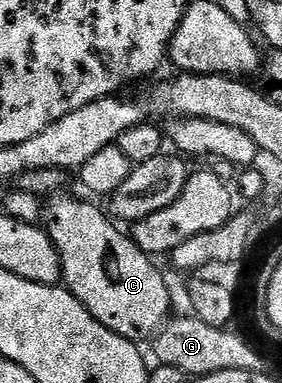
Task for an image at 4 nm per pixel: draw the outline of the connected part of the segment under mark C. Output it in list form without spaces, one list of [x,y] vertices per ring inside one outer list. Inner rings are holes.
[[[65,192],[50,197],[44,203],[41,222],[61,257],[61,276],[64,289],[68,293],[74,294],[93,313],[94,323],[100,324],[108,333],[118,339],[152,339],[157,331],[165,325],[171,314],[169,311],[169,286],[165,283],[164,276],[157,271],[157,266],[153,263],[156,261],[150,255],[144,254],[126,231],[124,234],[123,231],[117,230],[118,223],[106,211],[105,214],[99,207],[92,206],[89,202],[68,198]]]

